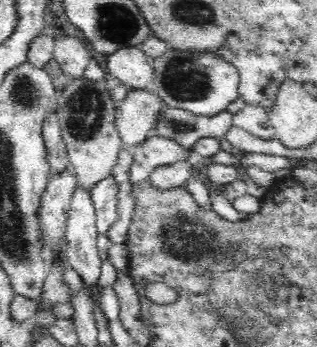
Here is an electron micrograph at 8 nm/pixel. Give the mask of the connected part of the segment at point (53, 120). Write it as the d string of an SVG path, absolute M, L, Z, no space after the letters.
M54 112L50 113L43 124L43 138L48 151L49 165L52 176L69 165L69 158L65 140L61 133L59 116Z

